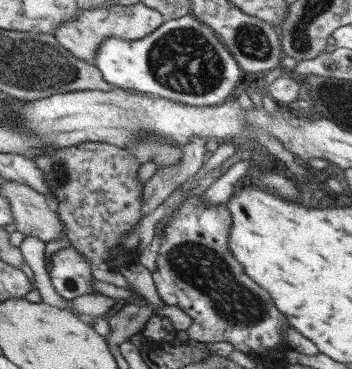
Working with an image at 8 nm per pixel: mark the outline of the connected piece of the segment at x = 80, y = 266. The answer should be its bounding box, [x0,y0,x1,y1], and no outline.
[45,247,97,300]

